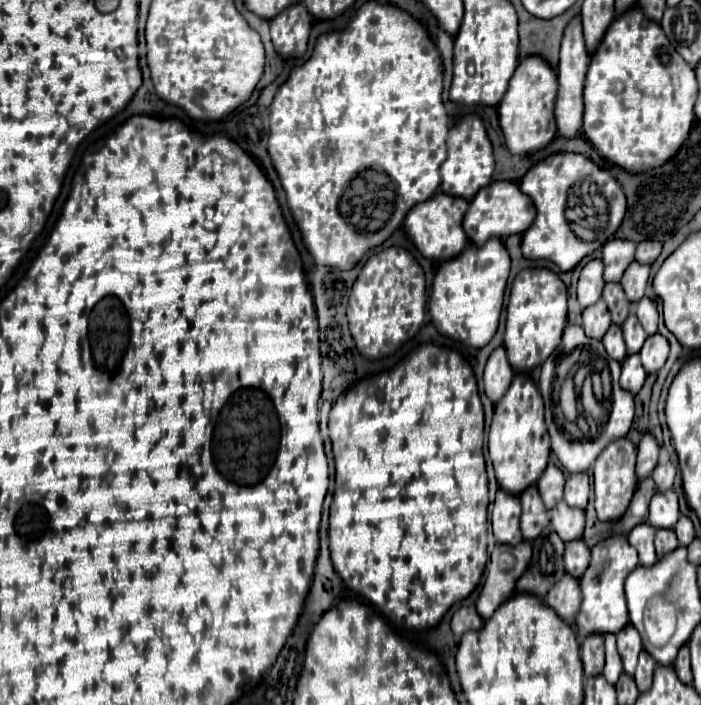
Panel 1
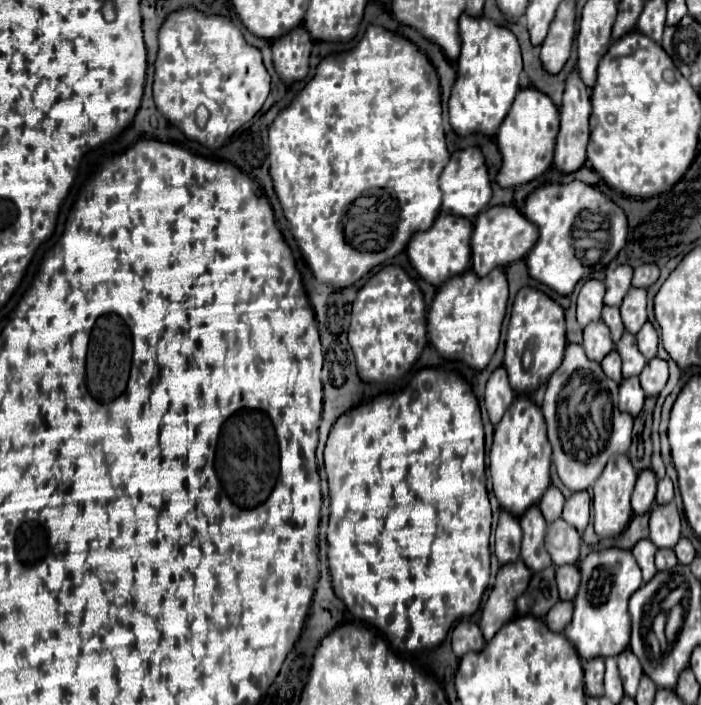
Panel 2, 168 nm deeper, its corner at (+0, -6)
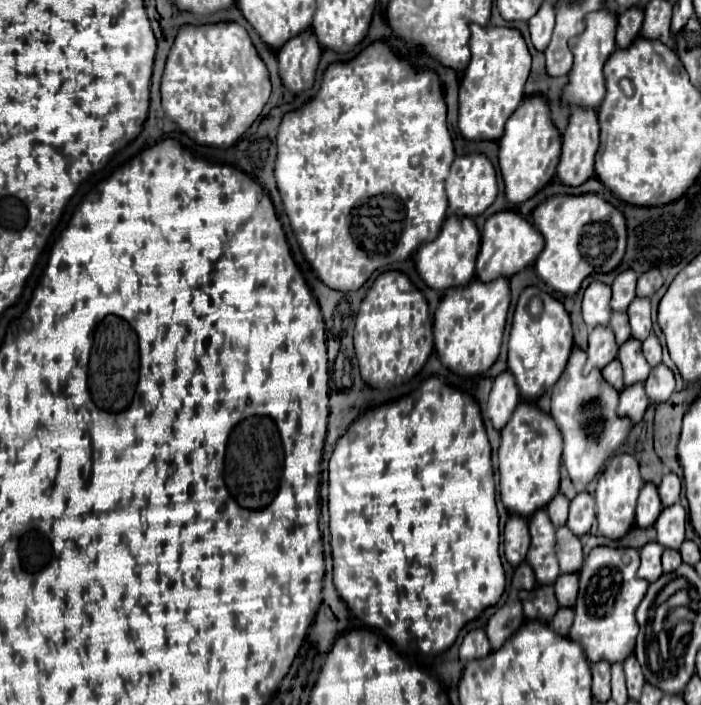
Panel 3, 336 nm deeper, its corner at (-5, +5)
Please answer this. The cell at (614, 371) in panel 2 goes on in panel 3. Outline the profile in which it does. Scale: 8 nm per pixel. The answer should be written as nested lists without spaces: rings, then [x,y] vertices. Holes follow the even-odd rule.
[[[618,359],[610,361],[610,363],[602,369],[602,375],[604,375],[604,379],[606,379],[610,385],[614,385],[618,391],[624,387],[624,381],[622,381],[622,369],[620,369],[620,361],[618,361]]]

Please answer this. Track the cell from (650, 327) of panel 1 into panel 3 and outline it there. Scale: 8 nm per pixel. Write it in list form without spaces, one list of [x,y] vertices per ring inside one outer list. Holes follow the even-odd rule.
[[[650,333],[648,339],[644,339],[642,351],[644,351],[646,361],[648,361],[652,367],[656,367],[656,365],[662,361],[662,345],[660,345],[660,339],[656,337],[656,333]]]

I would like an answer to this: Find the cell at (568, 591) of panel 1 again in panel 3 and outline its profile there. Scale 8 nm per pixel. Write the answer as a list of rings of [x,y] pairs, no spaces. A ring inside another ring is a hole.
[[[560,607],[556,611],[556,615],[552,617],[550,625],[552,625],[552,629],[556,629],[556,633],[564,633],[564,637],[566,637],[568,629],[572,625],[572,619],[574,619],[574,609],[572,607]]]

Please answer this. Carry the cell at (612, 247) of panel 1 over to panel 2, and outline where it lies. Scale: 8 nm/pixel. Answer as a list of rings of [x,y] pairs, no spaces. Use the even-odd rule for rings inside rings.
[[[627,264],[607,266],[607,278],[605,278],[605,286],[607,286],[605,304],[607,306],[621,306],[625,294],[631,288],[631,276],[633,276],[633,268]]]

